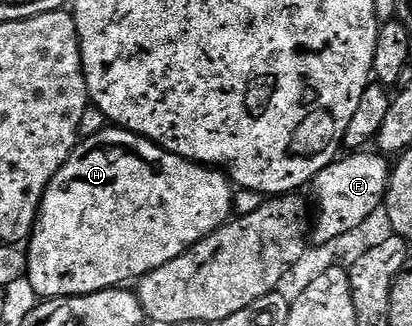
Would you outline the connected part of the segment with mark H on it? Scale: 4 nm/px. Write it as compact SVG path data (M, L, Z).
M107 126L99 134L84 137L75 145L65 165L58 170L55 178L51 178L41 203L41 212L37 215L37 225L33 227L33 234L27 241L27 281L29 280L30 286L41 295L41 298L86 296L136 282L151 270L159 270L159 266L167 266L171 258L179 258L179 254L183 254L191 246L195 246L200 240L210 236L217 228L222 228L234 215L234 191L234 185L224 171L197 164L193 160L185 160L175 152L160 148L146 136L137 136L133 132L128 132L126 128Z

